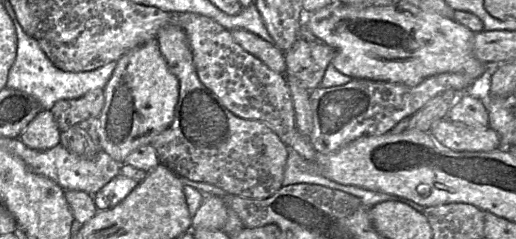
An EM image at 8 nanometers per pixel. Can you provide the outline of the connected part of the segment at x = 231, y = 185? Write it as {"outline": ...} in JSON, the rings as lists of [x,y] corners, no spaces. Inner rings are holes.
{"outline":[[[164,25],[158,30],[156,39],[169,70],[179,81],[179,97],[173,121],[150,143],[155,148],[160,163],[180,177],[215,185],[228,194],[249,199],[266,199],[276,193],[283,186],[282,181],[289,147],[266,124],[234,115],[200,81],[193,62],[192,51],[183,29],[176,25]]]}

